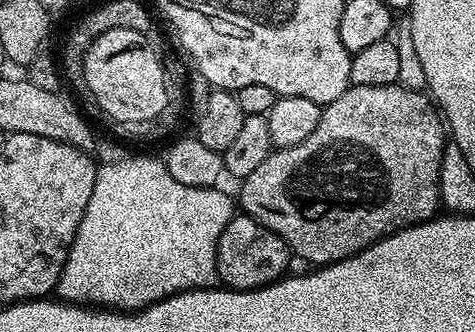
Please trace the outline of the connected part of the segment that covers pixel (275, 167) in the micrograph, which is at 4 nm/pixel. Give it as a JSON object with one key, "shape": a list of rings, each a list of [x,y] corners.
{"shape":[[[400,83],[362,85],[361,87],[349,86],[348,91],[342,93],[342,97],[338,97],[338,101],[327,104],[321,110],[318,125],[314,129],[314,133],[310,133],[310,137],[306,137],[306,141],[293,147],[273,150],[272,154],[266,157],[266,161],[262,161],[262,165],[258,165],[258,169],[254,169],[254,173],[250,173],[250,177],[242,180],[239,184],[239,210],[243,214],[249,215],[250,218],[257,219],[262,225],[269,227],[278,237],[282,237],[282,241],[287,245],[289,252],[295,258],[297,255],[298,258],[305,259],[308,265],[327,265],[337,263],[340,259],[348,259],[350,256],[364,251],[370,244],[376,243],[379,239],[385,239],[387,235],[394,234],[395,231],[413,227],[416,223],[425,223],[427,219],[433,218],[441,206],[440,170],[442,169],[442,153],[446,146],[446,123],[435,102],[423,90],[421,90],[422,92],[411,91],[410,88],[404,86]]]}

